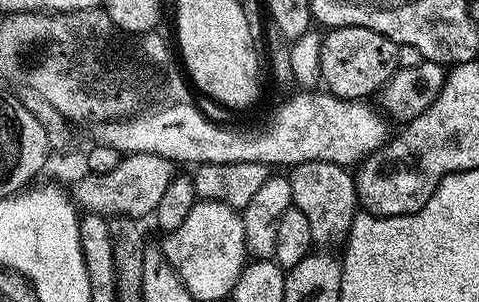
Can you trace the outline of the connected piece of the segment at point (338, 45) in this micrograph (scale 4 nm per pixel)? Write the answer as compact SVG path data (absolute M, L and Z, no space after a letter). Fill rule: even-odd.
M367 27L329 29L322 38L321 81L324 88L336 97L348 101L369 99L373 92L384 90L399 68L399 46L387 39L385 33Z

